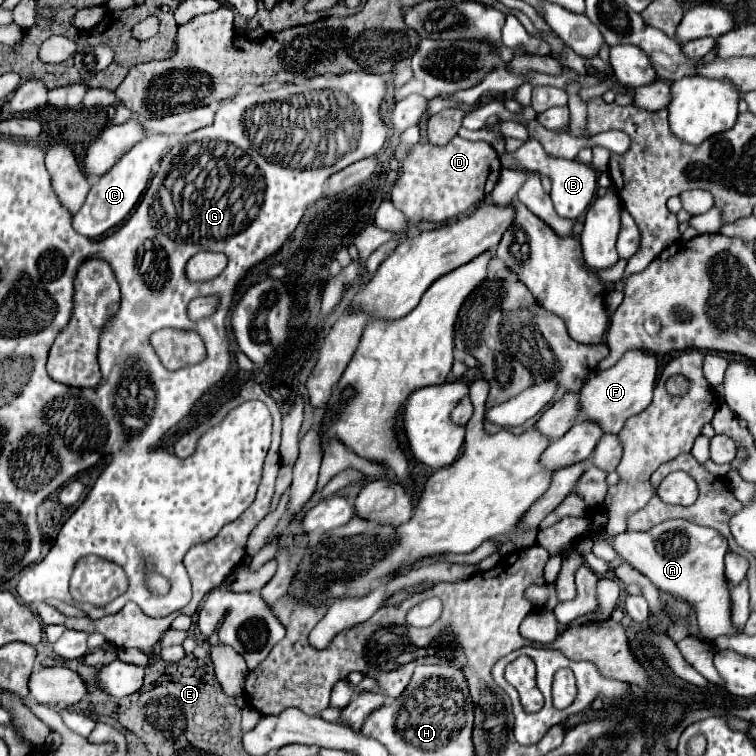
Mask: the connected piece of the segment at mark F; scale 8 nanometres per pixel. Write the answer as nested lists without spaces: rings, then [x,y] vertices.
[[[640,348],[626,352],[612,368],[608,370],[594,370],[586,384],[580,390],[580,404],[582,404],[582,420],[594,420],[602,426],[604,432],[618,434],[624,422],[642,412],[650,400],[654,382],[658,376],[658,358],[650,352],[642,352]]]

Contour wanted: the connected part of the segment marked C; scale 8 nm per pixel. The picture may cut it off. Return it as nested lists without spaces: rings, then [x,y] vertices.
[[[150,134],[146,140],[136,144],[122,160],[114,164],[110,172],[106,172],[94,182],[84,206],[78,210],[78,214],[74,214],[74,222],[72,222],[74,230],[82,236],[98,238],[106,234],[110,228],[118,226],[138,204],[144,190],[150,186],[150,180],[154,178],[160,164],[158,154],[166,154],[168,150],[170,150],[170,138],[166,134]]]

